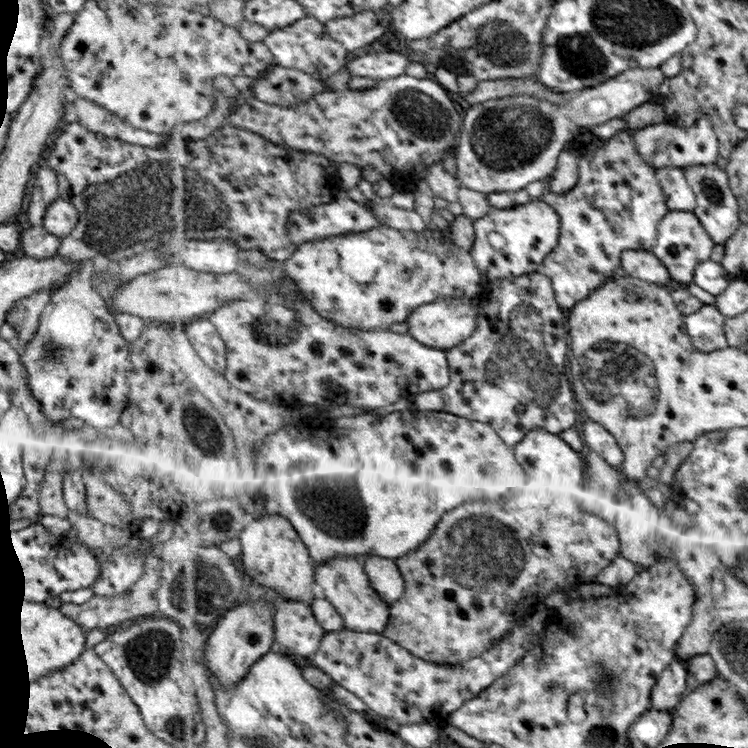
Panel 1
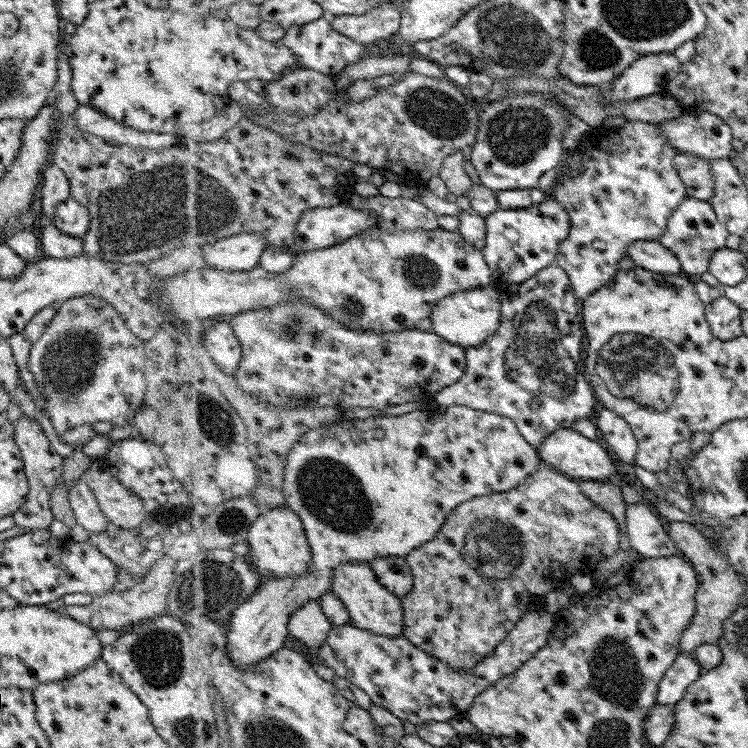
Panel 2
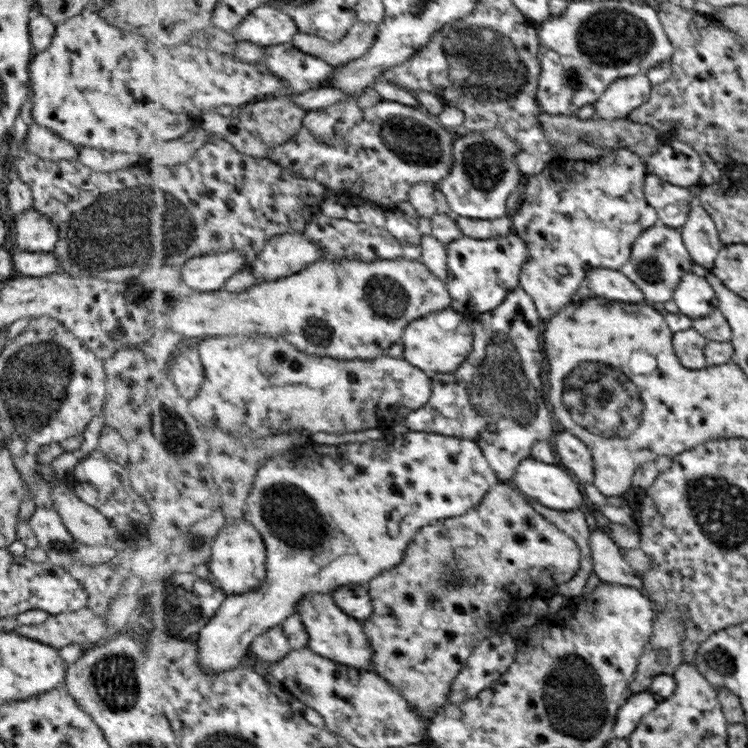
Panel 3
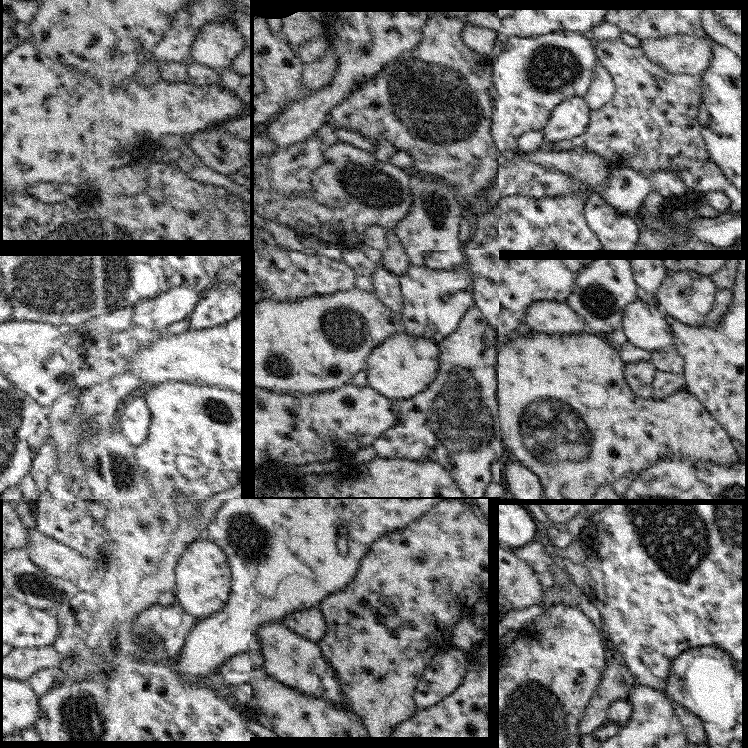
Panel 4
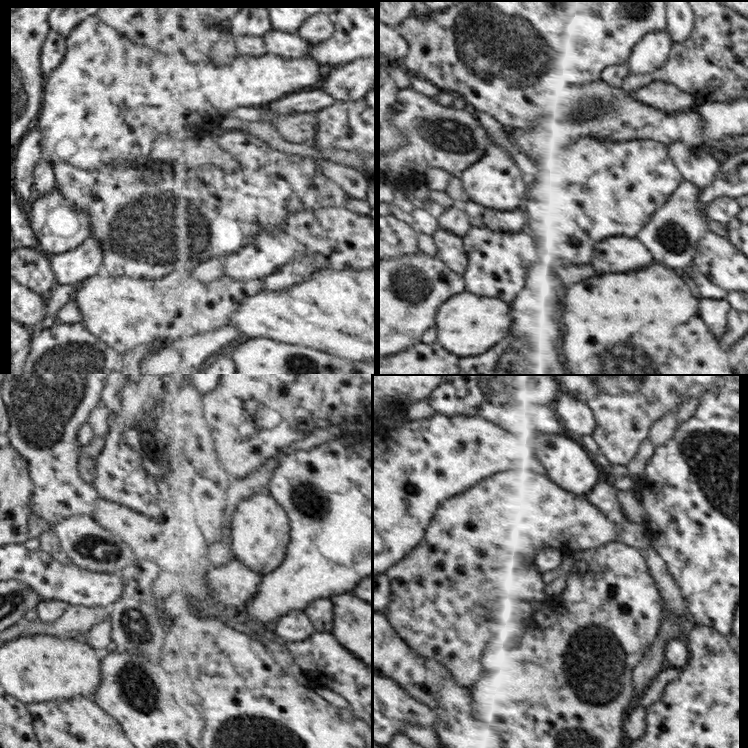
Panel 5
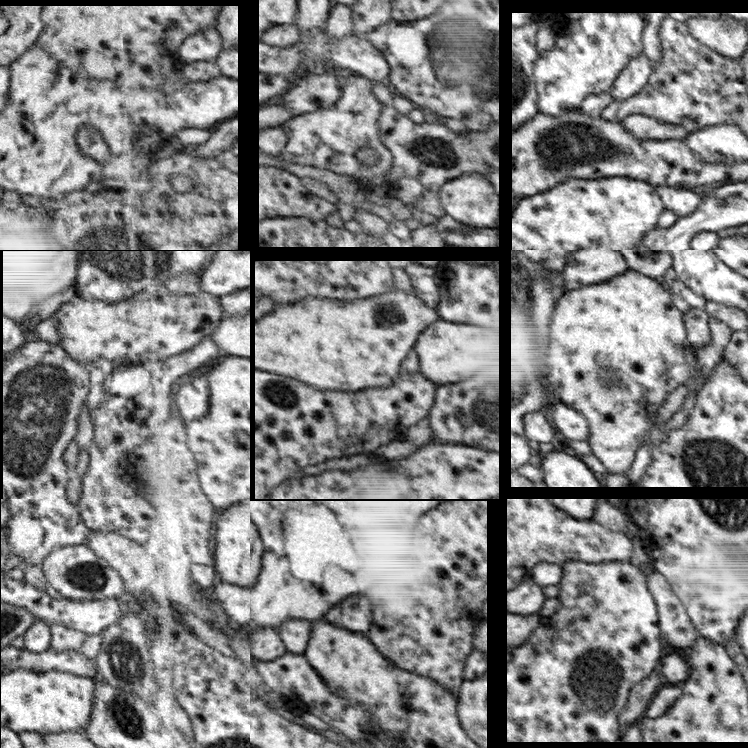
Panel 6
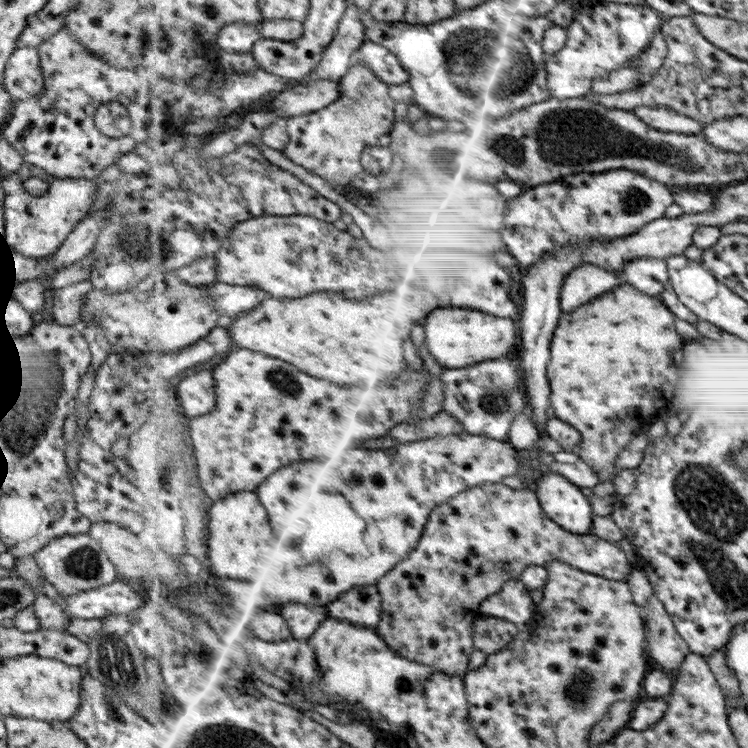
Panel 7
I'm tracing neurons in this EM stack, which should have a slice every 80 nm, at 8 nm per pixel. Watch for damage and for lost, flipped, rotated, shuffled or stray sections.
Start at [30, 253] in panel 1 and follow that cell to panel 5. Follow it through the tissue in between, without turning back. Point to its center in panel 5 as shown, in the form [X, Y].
[77, 265]

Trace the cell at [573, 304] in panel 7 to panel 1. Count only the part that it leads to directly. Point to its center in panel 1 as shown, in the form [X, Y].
[642, 265]

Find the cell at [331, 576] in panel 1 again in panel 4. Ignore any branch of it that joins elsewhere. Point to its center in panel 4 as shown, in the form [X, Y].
[300, 662]

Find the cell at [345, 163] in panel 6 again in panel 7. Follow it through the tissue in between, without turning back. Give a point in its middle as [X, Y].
[329, 143]

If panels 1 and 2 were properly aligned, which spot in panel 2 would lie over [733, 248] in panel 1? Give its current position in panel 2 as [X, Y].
[747, 238]

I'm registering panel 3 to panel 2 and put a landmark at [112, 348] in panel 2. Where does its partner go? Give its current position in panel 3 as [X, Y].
[76, 367]

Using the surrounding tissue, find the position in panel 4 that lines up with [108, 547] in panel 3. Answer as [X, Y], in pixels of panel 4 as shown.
[72, 579]

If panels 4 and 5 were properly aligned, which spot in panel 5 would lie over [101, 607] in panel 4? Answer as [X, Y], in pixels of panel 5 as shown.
[157, 567]

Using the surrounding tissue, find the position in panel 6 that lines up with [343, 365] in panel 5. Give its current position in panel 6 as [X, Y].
[315, 389]

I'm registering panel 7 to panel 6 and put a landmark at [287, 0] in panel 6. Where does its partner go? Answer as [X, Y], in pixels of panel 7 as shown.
[300, 0]

